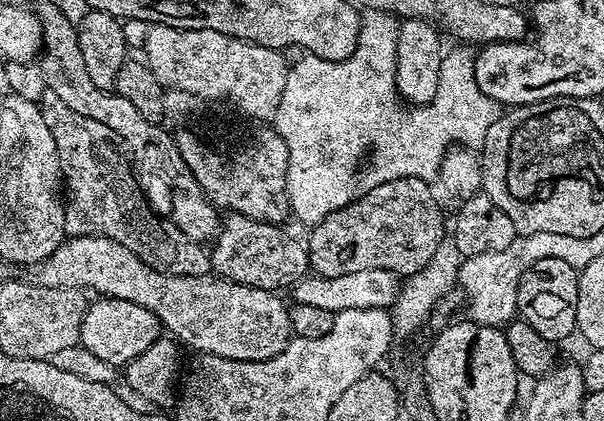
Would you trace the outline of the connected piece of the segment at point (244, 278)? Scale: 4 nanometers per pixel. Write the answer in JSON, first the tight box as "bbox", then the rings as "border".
{"bbox":[210,213,309,291],"border":[[[240,213],[225,217],[210,245],[212,267],[219,276],[246,287],[269,291],[287,290],[303,277],[309,276],[307,248],[301,242],[299,245],[290,234],[283,233],[279,224],[256,221]]]}

